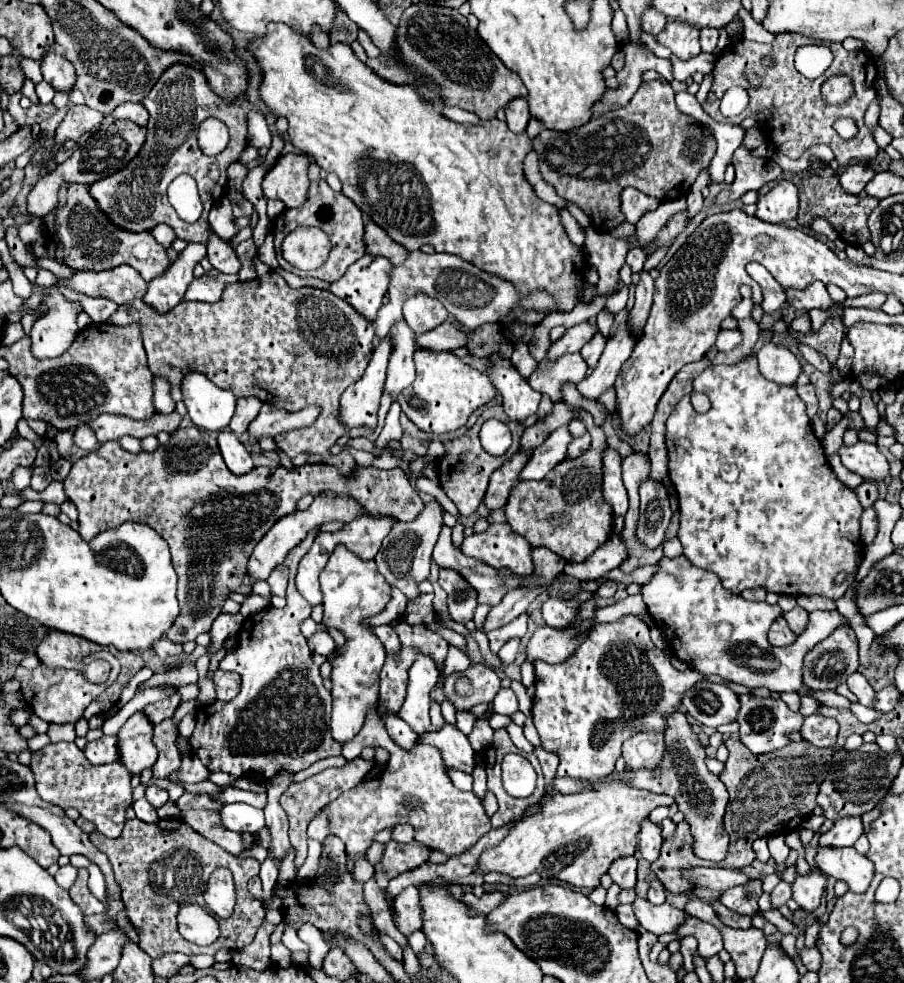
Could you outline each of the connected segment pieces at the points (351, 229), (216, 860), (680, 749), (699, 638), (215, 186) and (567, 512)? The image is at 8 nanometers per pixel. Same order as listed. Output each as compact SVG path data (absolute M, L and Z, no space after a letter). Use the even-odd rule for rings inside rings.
M319 180L319 182L311 182L311 188L309 188L309 194L307 194L307 200L303 206L299 208L293 208L293 210L285 210L281 216L275 218L273 222L273 230L275 230L275 246L279 250L279 266L285 268L287 272L293 272L297 276L325 276L325 280L331 284L335 280L339 280L339 276L343 276L343 272L349 268L349 264L353 264L355 260L359 260L359 256L365 254L365 242L363 242L363 236L365 236L365 224L363 224L363 212L359 212L359 208L347 198L343 196L341 192L333 192L325 180ZM297 226L317 226L321 230L325 230L329 234L329 240L331 240L331 254L329 254L329 260L321 266L325 268L323 274L315 274L315 272L303 272L303 270L297 270L295 266L291 266L283 256L281 256L281 244L283 244L283 238L293 232Z
M139 818L125 820L123 834L119 838L107 838L101 832L89 834L91 842L107 854L115 880L121 888L121 900L125 904L127 916L139 934L139 946L151 956L161 956L163 952L183 952L183 954L215 954L225 948L229 952L243 950L255 938L257 928L265 920L265 908L247 890L247 880L259 874L259 862L255 858L237 858L223 850L209 838L195 832L183 820L159 820L147 824ZM219 866L227 866L235 876L237 904L231 918L217 918L221 936L211 946L197 946L187 942L177 930L177 912L187 904L203 906L203 890L211 872Z
M675 712L671 720L667 722L667 732L665 732L665 758L663 758L663 768L659 774L651 772L615 772L611 776L619 778L621 782L633 786L633 788L645 788L655 794L671 794L675 802L679 804L679 810L685 814L685 820L691 826L691 834L695 838L695 854L703 860L713 860L721 862L727 854L727 844L729 844L729 834L723 828L723 814L725 806L729 800L727 788L719 780L719 776L711 774L705 766L705 748L699 742L697 734L691 730L687 718L683 712Z
M663 556L657 562L657 572L641 592L649 616L663 630L667 648L677 658L701 674L715 674L747 688L765 686L773 692L799 692L803 686L801 664L805 652L819 640L825 640L829 632L845 620L837 610L815 610L809 613L807 627L793 645L771 646L767 632L777 612L781 612L779 604L751 602L741 598L741 594L733 594L715 574L699 570L685 556Z
M171 64L155 82L147 98L141 102L147 112L151 114L147 124L147 142L143 144L139 156L127 164L127 168L119 170L115 176L107 180L99 180L91 186L91 194L99 200L99 208L115 220L121 228L131 228L133 232L151 230L155 224L165 222L169 224L177 238L187 242L207 242L207 214L215 200L219 200L227 190L227 166L239 158L243 148L247 146L247 110L241 104L225 102L221 96L213 92L205 74L189 64ZM215 116L229 128L229 144L217 156L205 156L197 146L197 126L205 118ZM179 174L191 174L197 182L199 196L203 202L203 214L197 222L189 224L181 220L175 208L167 200L167 186Z
M593 426L593 442L579 458L565 458L545 476L545 480L519 480L505 506L509 526L529 540L533 548L545 546L565 562L587 560L613 532L613 508L605 502L601 488L605 448L605 432L599 426Z

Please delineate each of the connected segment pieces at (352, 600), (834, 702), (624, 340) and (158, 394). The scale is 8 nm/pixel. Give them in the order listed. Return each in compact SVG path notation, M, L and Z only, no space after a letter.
M337 544L329 562L325 564L321 576L323 592L323 626L337 628L345 638L345 646L337 652L331 680L333 680L333 716L331 734L339 742L349 742L363 726L365 712L369 706L377 704L379 698L379 672L385 664L385 648L375 636L373 626L365 624L367 618L377 616L385 610L391 600L391 586L377 572L375 560L363 560L343 544Z
M833 690L833 692L811 692L811 694L819 696L821 704L825 704L825 706L841 706L841 708L851 708L851 702L849 702L845 696L835 694L835 690Z
M623 324L615 332L615 336L607 342L607 348L603 350L603 354L599 358L599 364L593 370L593 374L579 382L581 396L585 400L597 400L603 392L613 388L615 378L619 374L619 368L631 356L633 348L635 348L633 330L627 324Z
M155 378L155 408L159 414L171 414L175 410L175 402L169 394L169 384L163 378Z

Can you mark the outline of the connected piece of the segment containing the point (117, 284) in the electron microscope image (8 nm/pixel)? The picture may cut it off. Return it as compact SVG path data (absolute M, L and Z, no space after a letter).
M127 264L111 268L107 272L77 272L73 278L59 280L57 284L89 296L103 296L117 304L127 304L129 300L143 298L147 292L147 282L133 266Z

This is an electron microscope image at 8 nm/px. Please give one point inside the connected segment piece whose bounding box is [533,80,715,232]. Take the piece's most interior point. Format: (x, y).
(645, 145)

